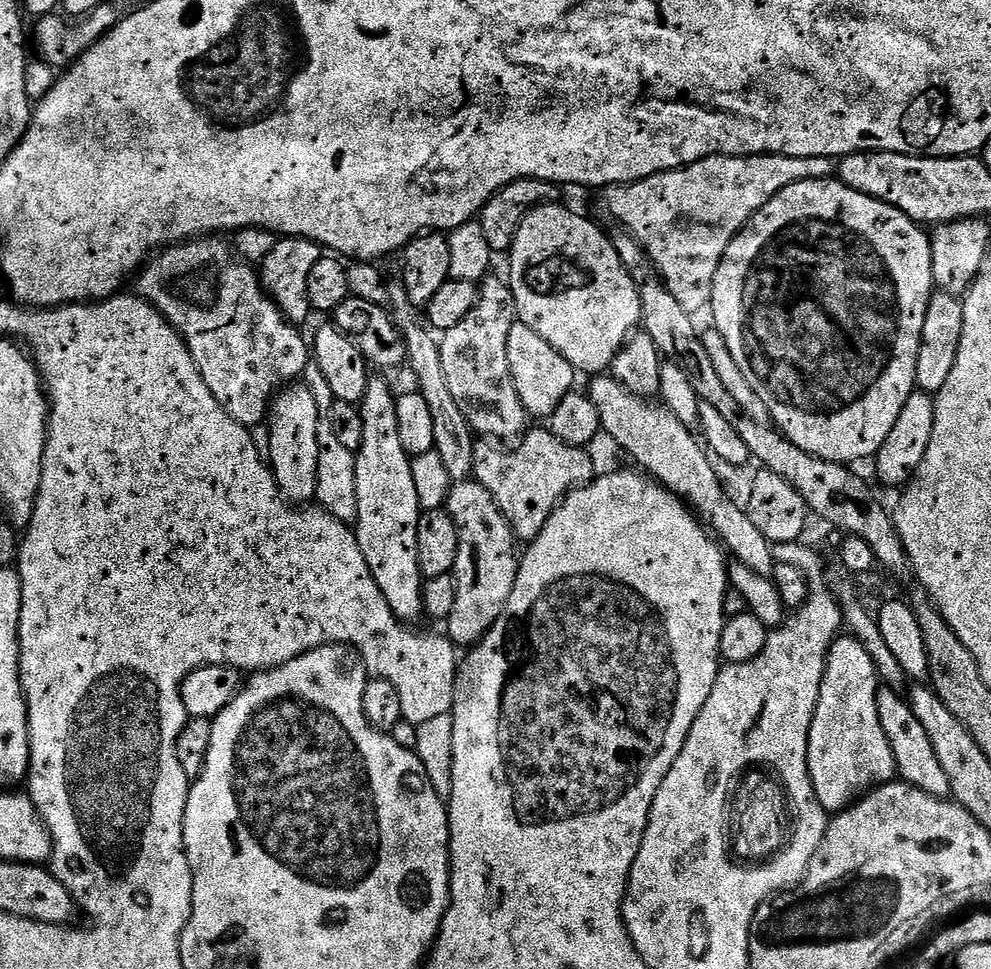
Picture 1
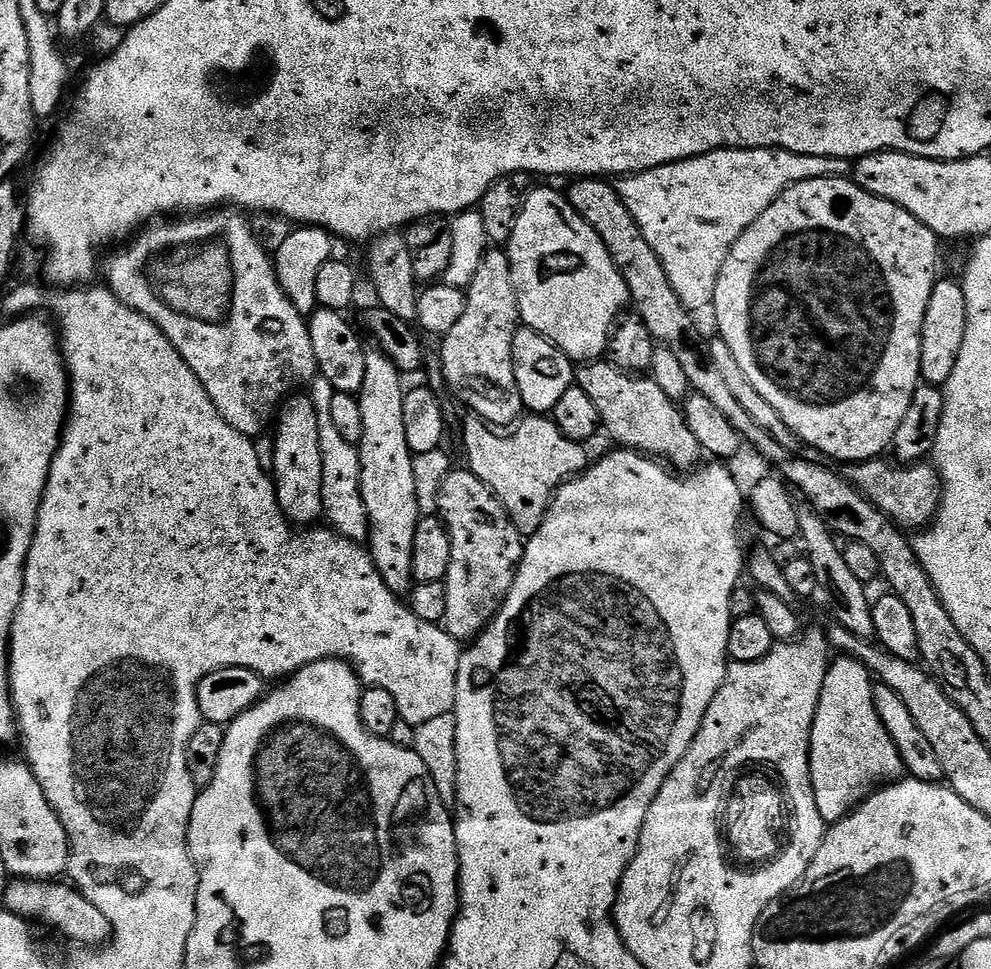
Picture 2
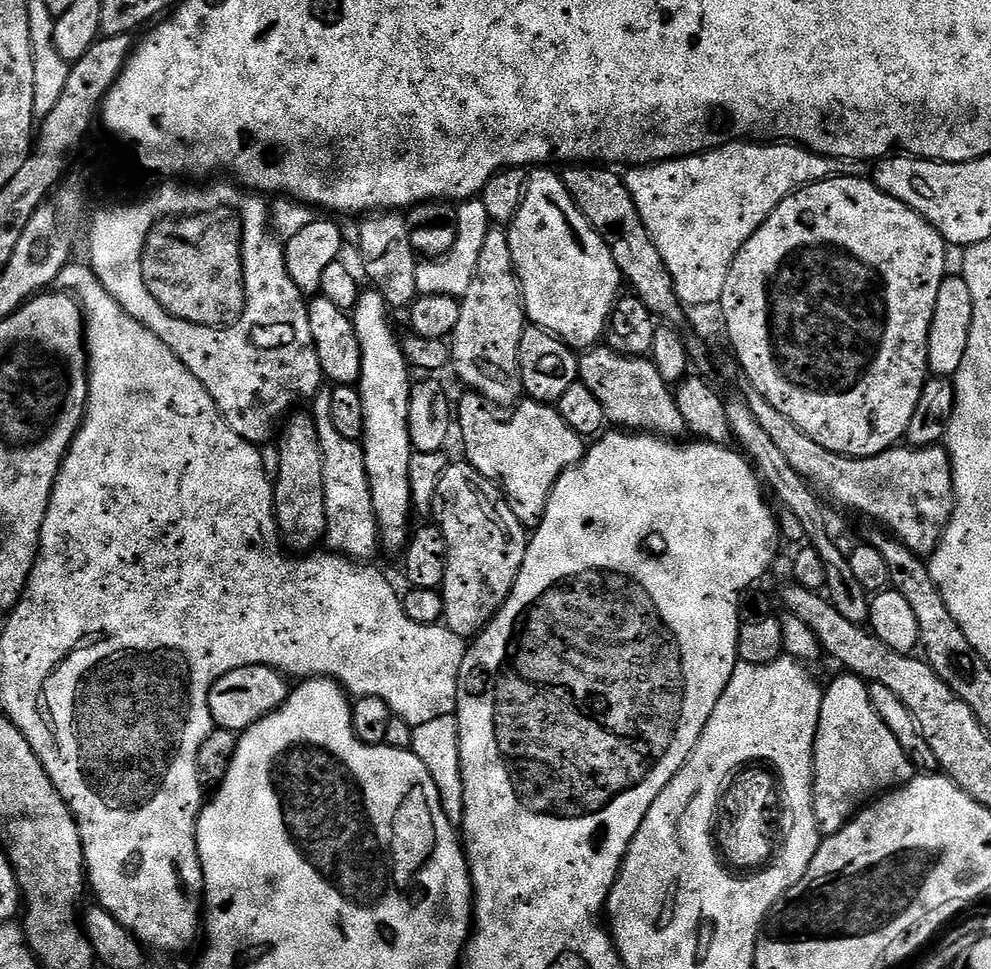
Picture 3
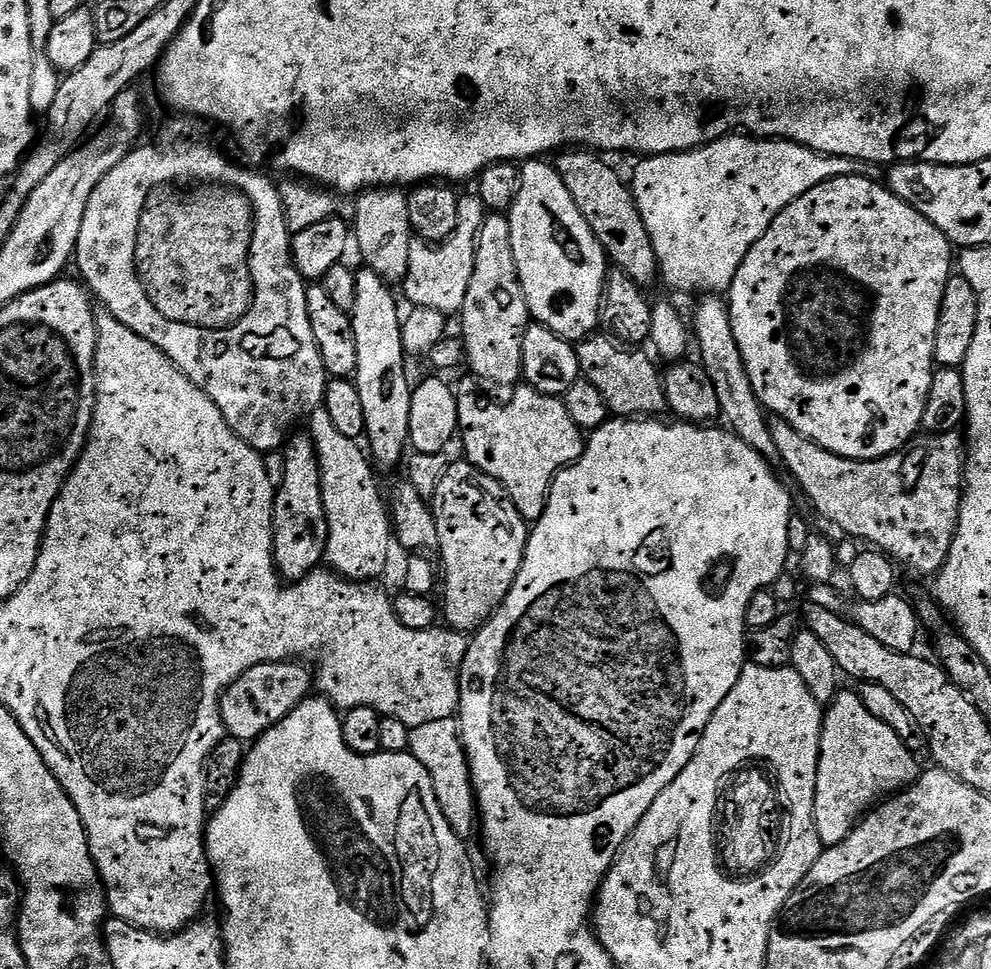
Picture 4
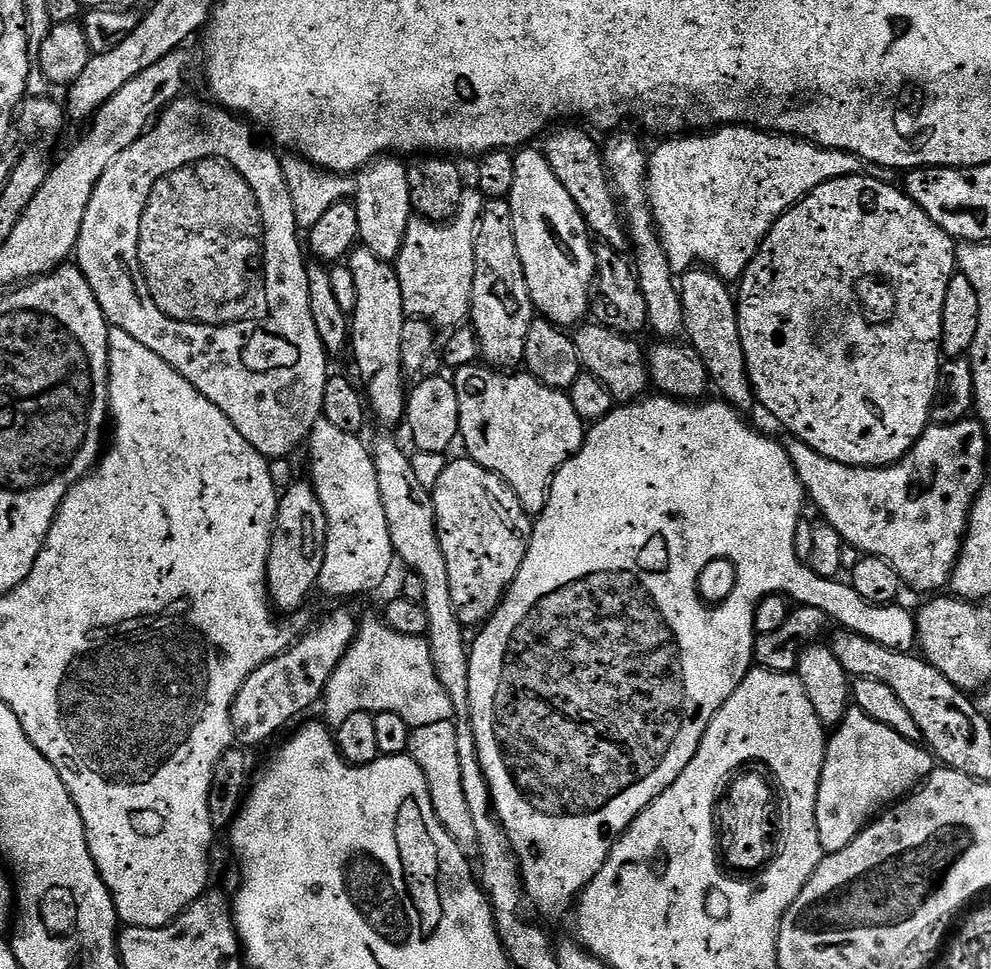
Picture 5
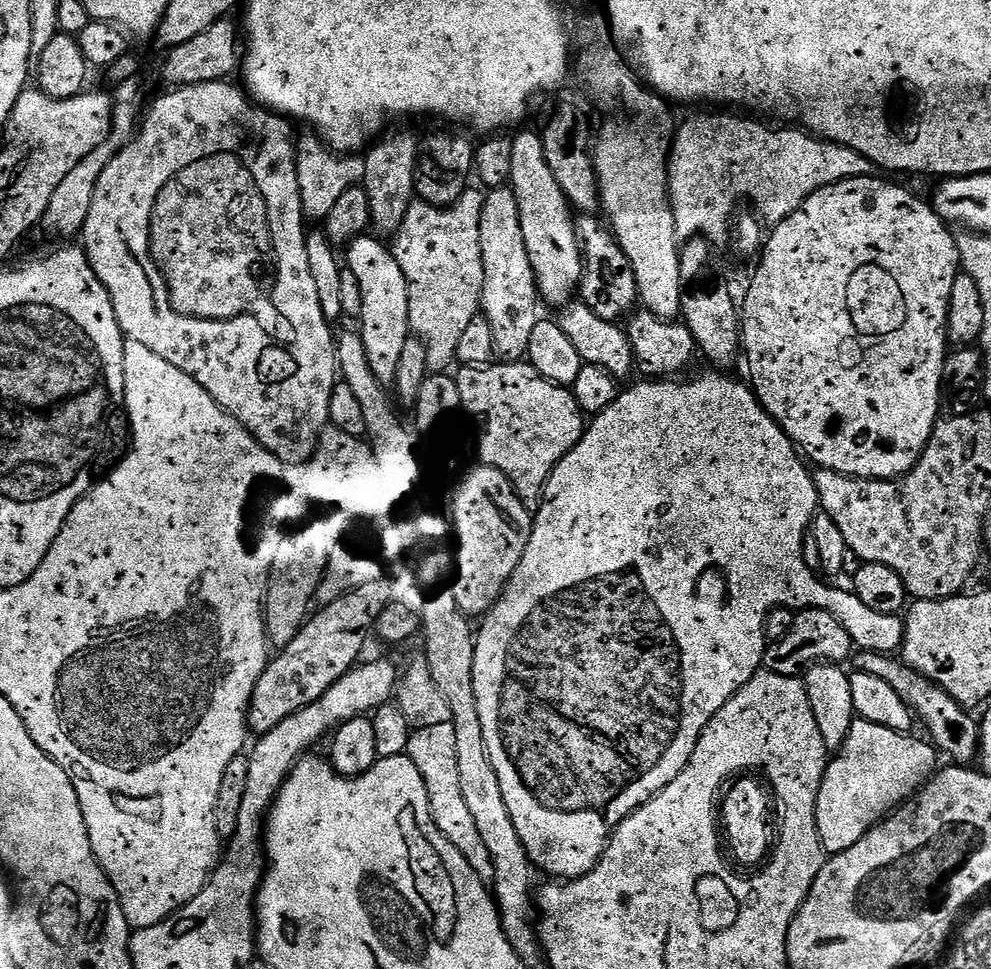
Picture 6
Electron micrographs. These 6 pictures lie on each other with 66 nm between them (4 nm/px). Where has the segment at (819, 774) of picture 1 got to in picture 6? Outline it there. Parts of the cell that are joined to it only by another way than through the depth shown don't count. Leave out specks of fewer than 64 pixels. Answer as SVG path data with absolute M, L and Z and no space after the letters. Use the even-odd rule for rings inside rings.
M857 718L846 734L846 742L828 761L828 768L821 775L818 802L816 803L816 821L818 838L828 856L850 850L871 828L896 811L906 800L911 800L938 771L936 764L938 752L927 739L919 740L916 734L895 732L881 724L866 722Z

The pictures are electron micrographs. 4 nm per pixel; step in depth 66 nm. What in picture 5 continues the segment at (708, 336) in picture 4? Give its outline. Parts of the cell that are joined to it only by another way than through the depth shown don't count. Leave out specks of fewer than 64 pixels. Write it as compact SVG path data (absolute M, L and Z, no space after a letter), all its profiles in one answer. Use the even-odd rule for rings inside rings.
M707 266L689 268L679 281L680 301L684 311L684 332L687 343L702 358L711 387L741 414L748 414L757 403L748 377L746 354L742 350L742 334L736 313L737 297L722 277Z

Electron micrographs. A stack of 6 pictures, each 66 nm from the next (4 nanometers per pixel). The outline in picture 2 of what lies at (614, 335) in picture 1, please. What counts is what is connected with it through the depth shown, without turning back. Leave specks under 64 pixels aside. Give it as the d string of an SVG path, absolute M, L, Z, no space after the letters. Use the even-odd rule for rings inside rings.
M533 187L519 212L506 251L523 327L542 334L574 362L601 359L608 351L608 342L625 311L623 308L629 307L628 287L597 232L574 210L567 197L552 188Z

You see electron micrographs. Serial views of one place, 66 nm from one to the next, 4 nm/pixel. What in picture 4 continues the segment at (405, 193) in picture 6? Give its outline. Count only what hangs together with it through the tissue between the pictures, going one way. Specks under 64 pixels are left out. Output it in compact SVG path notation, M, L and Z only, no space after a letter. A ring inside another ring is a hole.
M399 187L370 188L355 197L356 228L354 224L354 248L360 251L363 263L374 274L382 277L389 286L399 285L406 278L410 266L410 246L414 243L414 233L410 226L408 197Z

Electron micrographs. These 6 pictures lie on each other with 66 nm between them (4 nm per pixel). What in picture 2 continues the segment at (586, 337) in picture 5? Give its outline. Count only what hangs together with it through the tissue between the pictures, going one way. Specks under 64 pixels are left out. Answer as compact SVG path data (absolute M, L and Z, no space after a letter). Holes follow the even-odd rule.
M601 358L581 363L575 369L574 384L593 400L603 431L608 431L609 438L616 443L613 445L624 450L643 452L653 458L663 458L676 470L692 470L701 463L698 438L694 438L690 426L686 426L681 405L666 398L658 382L647 375L623 372L607 359Z

